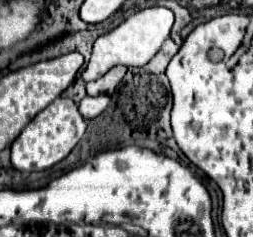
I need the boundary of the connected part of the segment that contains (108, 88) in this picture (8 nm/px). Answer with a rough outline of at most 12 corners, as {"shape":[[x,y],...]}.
{"shape":[[117,65],[87,83],[87,95],[111,95],[121,83],[125,65]]}

